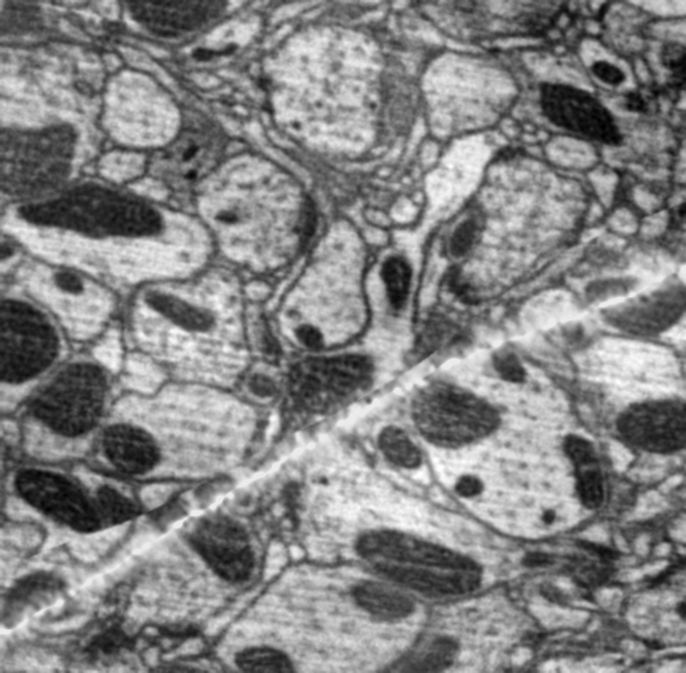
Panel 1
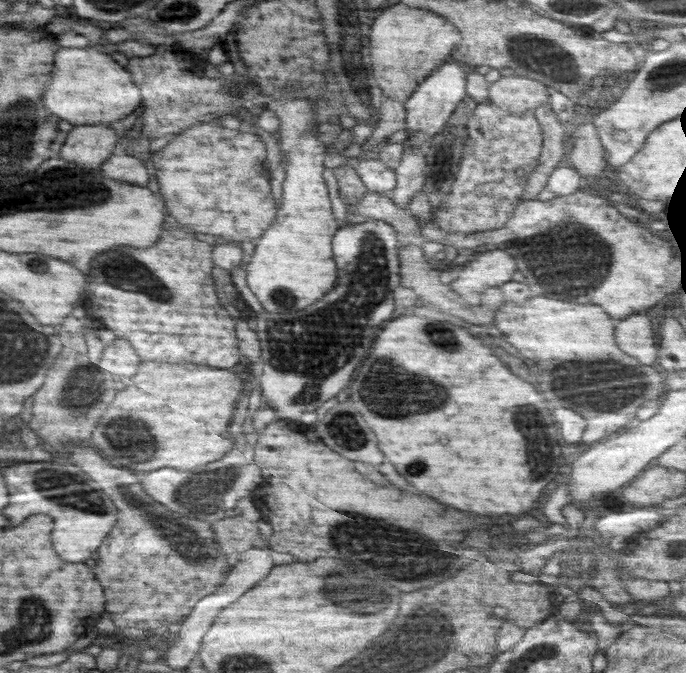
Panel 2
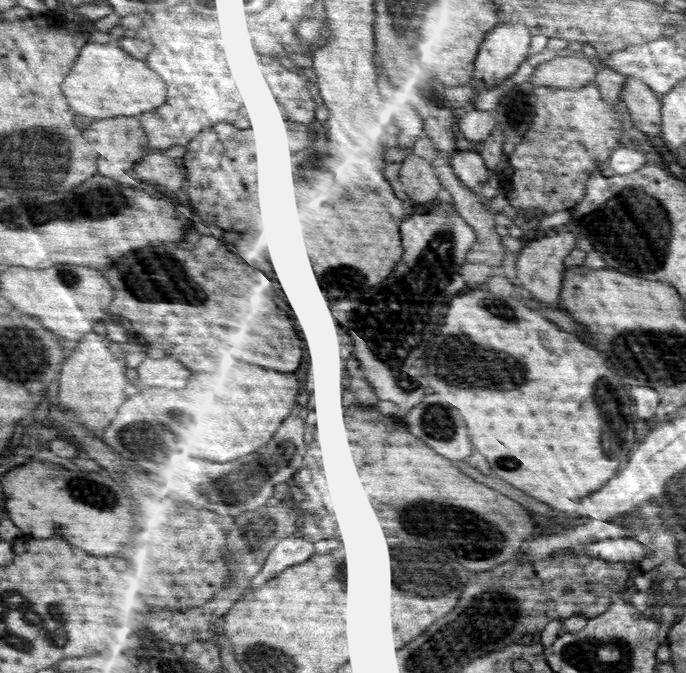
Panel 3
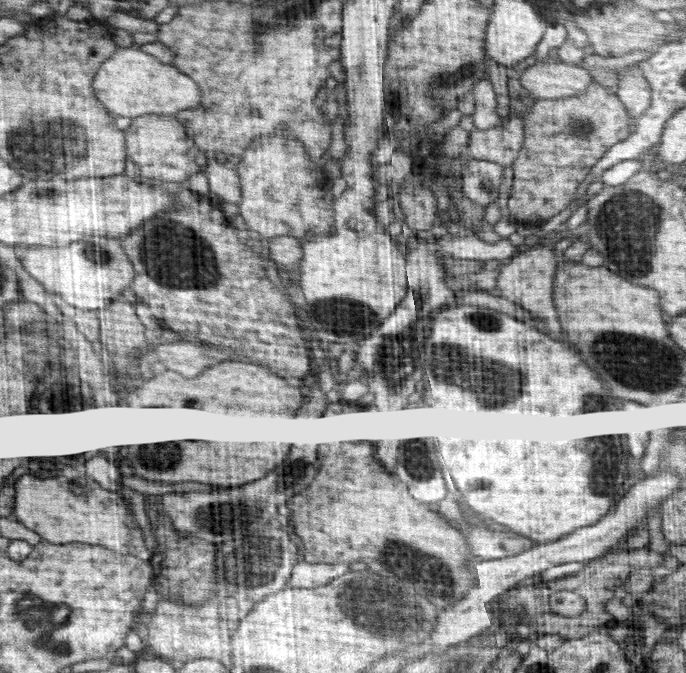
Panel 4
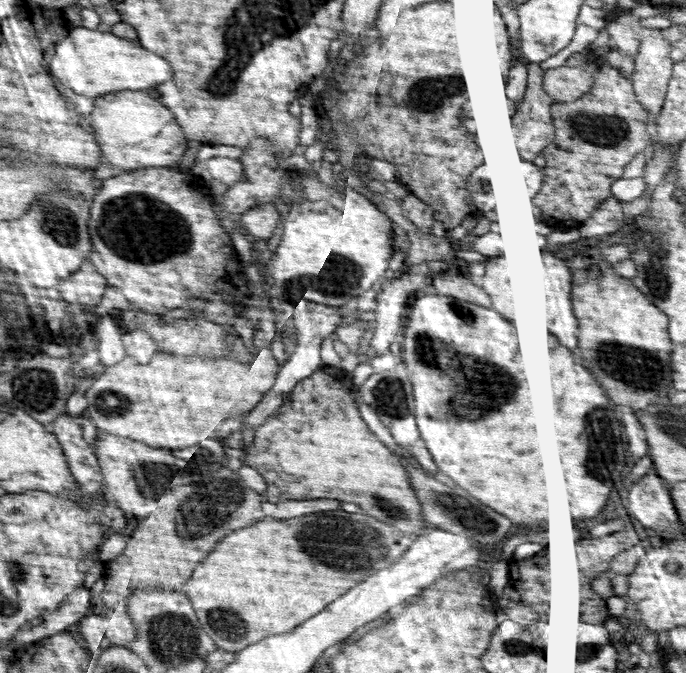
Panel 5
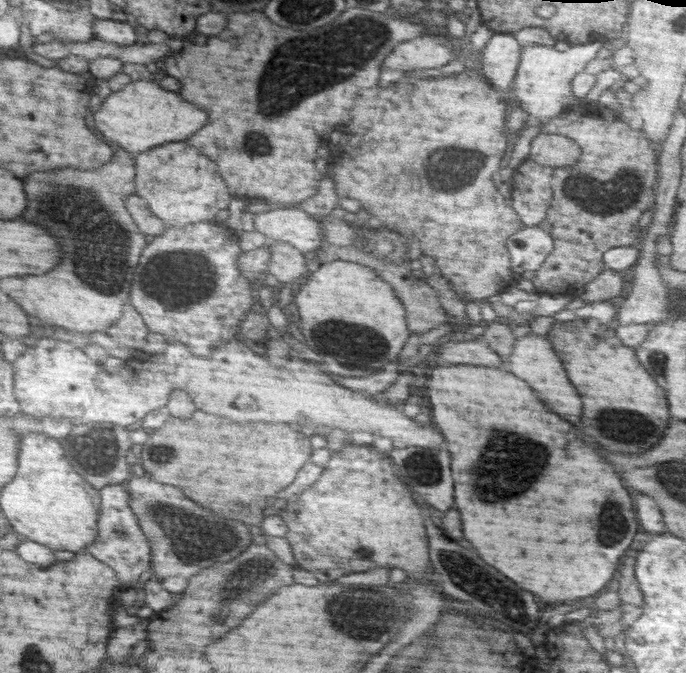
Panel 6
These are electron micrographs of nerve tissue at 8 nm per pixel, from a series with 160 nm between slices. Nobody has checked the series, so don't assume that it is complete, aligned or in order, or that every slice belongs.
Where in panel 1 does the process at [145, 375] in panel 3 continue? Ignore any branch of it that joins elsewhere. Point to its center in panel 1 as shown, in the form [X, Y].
[139, 374]

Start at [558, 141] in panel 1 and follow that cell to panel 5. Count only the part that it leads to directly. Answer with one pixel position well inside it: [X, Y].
[566, 84]

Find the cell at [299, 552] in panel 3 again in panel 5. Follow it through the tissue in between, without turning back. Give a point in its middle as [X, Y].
[289, 509]

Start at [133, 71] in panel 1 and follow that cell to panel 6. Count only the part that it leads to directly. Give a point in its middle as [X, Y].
[143, 116]

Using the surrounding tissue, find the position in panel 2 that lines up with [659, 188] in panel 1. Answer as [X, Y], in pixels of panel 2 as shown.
[626, 123]

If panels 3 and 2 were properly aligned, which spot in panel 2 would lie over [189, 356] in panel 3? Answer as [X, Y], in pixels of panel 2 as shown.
[137, 343]

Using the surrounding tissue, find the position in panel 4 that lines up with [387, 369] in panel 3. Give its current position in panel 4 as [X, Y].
[371, 384]

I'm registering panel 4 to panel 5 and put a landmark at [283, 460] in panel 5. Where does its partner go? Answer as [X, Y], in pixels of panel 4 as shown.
[311, 518]

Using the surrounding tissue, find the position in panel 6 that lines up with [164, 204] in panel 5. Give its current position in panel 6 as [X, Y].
[208, 258]

